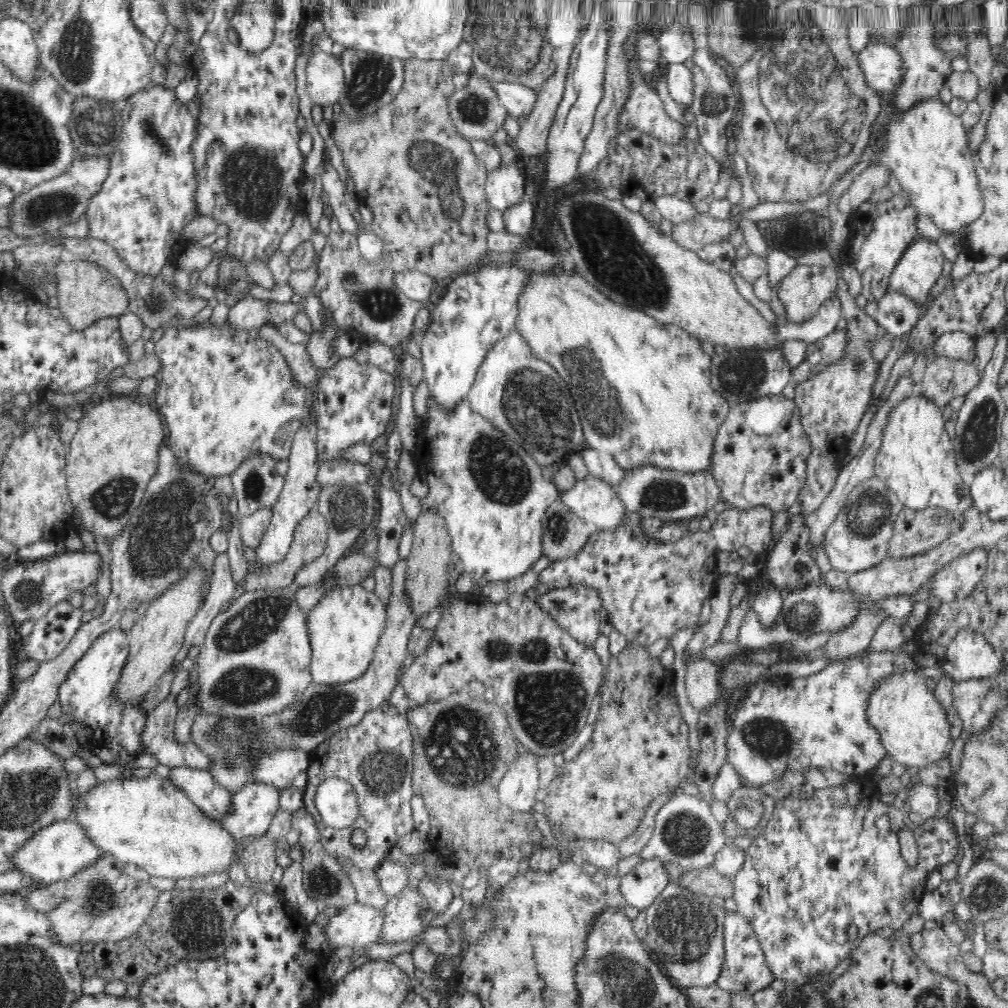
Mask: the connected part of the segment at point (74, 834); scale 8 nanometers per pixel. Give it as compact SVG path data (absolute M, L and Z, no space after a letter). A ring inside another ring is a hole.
M75 819L46 825L35 832L35 836L30 837L21 850L12 854L14 854L13 862L15 863L13 871L18 870L34 878L41 886L69 880L74 874L81 872L104 856L104 853L90 841L86 831L78 825Z

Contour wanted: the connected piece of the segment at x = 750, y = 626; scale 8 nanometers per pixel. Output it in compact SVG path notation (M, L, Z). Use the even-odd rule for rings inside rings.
M824 583L810 584L804 590L792 590L785 593L782 608L778 618L775 620L775 626L771 630L768 630L768 627L764 627L760 623L756 611L752 610L752 608L748 609L741 621L736 642L746 651L766 650L770 647L777 647L783 642L795 641L802 643L807 636L818 633L833 634L847 627L862 608L882 607L886 618L896 615L908 617L910 612L912 612L912 608L914 608L914 603L910 595L890 595L880 598L880 600L861 602L849 587L840 589L830 588Z

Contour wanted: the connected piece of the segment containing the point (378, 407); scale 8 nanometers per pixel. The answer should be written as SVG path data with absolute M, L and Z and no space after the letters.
M341 358L341 360L330 370L324 372L324 376L319 382L319 401L321 409L317 414L318 436L317 447L320 462L329 461L338 457L339 453L348 447L363 444L372 444L381 435L385 434L386 426L392 415L392 400L396 392L395 374L386 373L371 363L356 362L351 358Z

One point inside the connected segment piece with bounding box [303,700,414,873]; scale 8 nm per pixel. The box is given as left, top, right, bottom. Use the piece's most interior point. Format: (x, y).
(376, 755)

